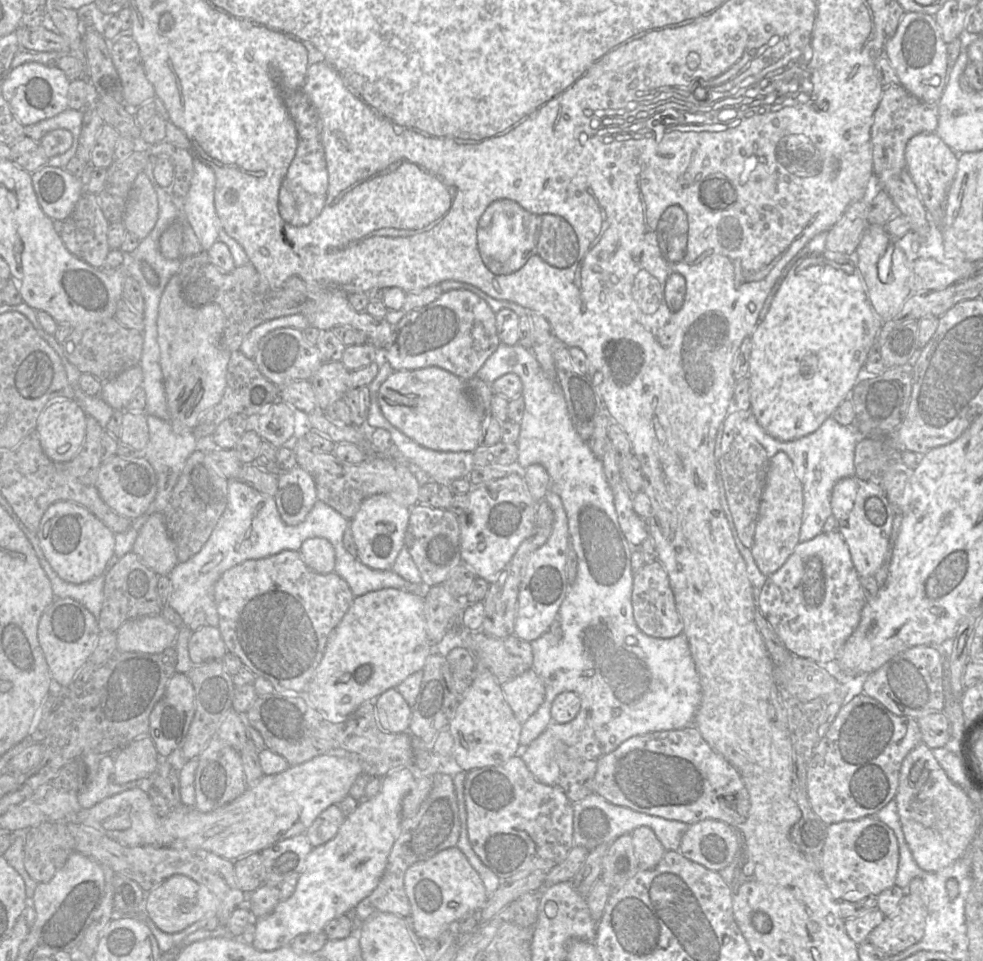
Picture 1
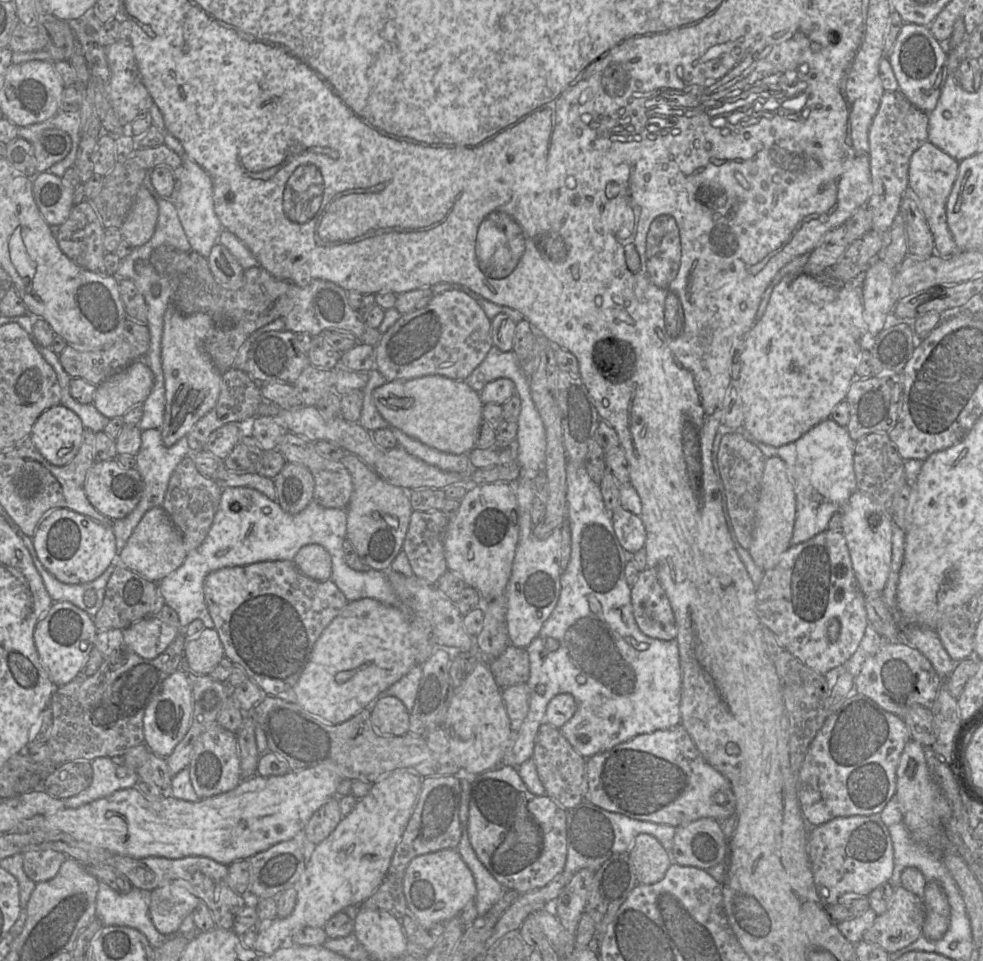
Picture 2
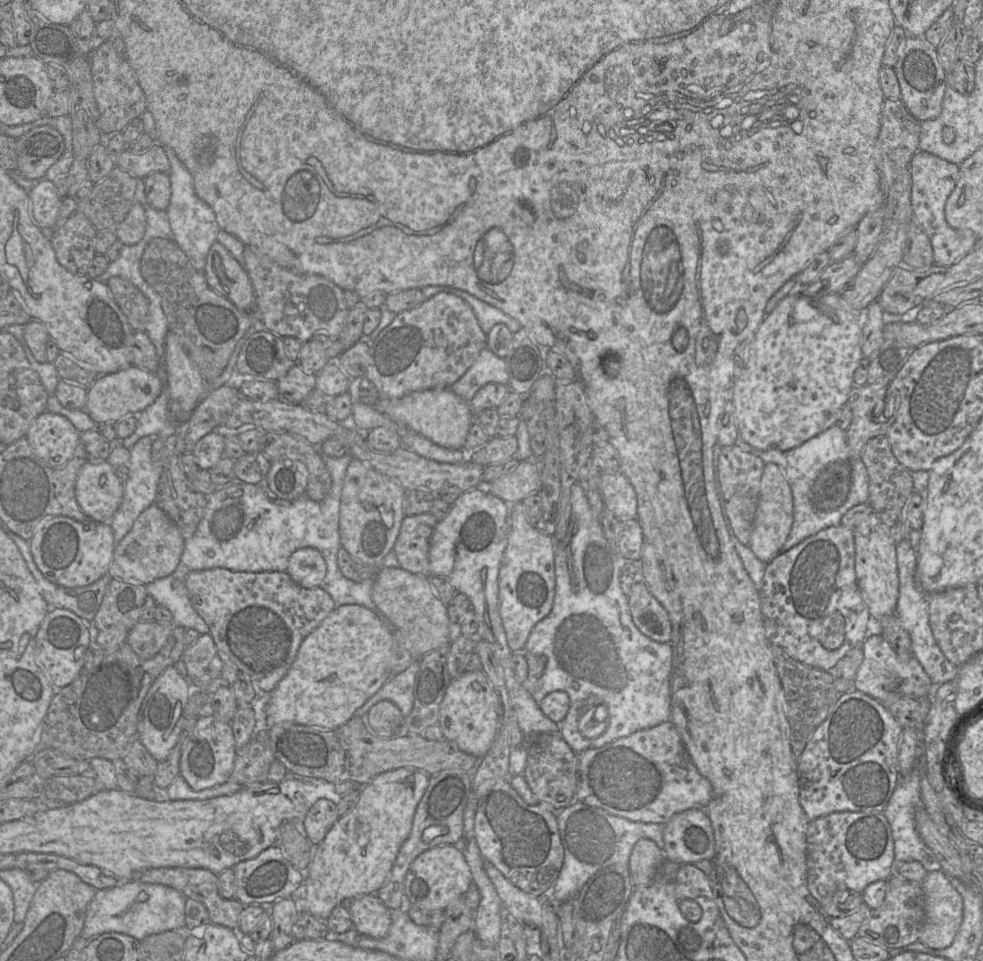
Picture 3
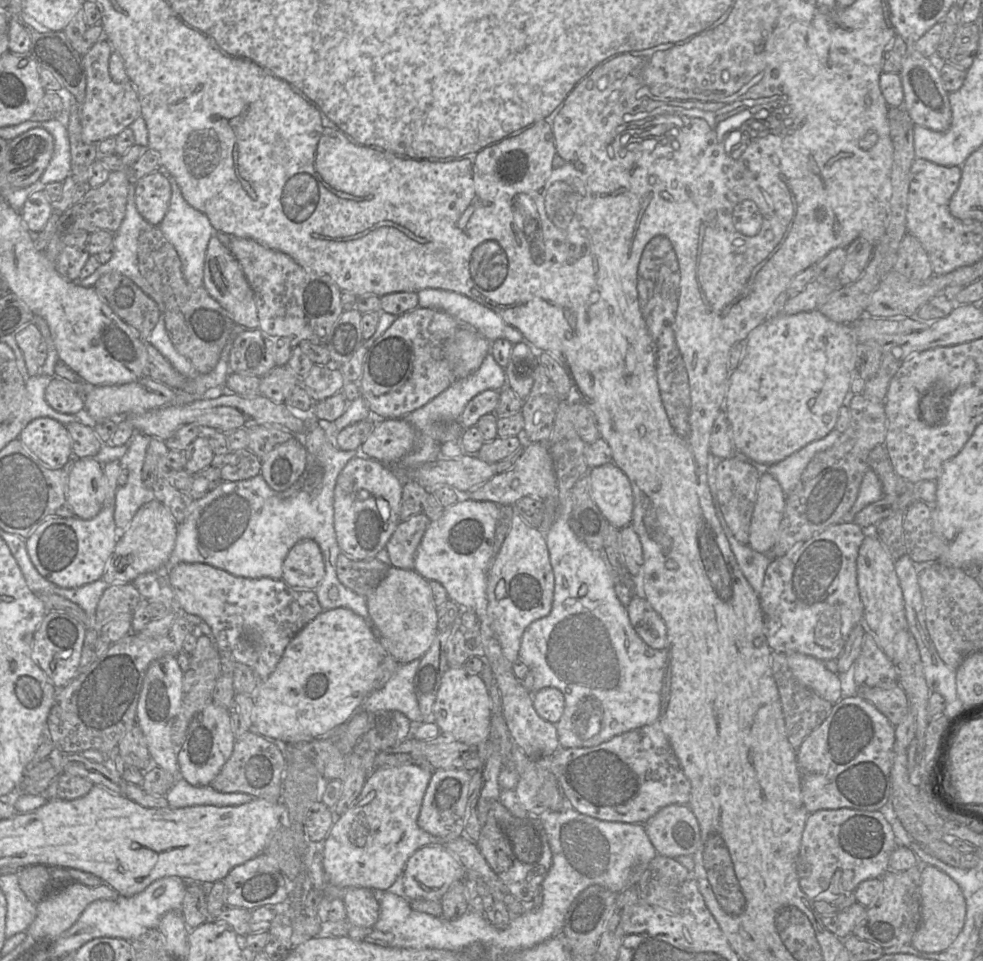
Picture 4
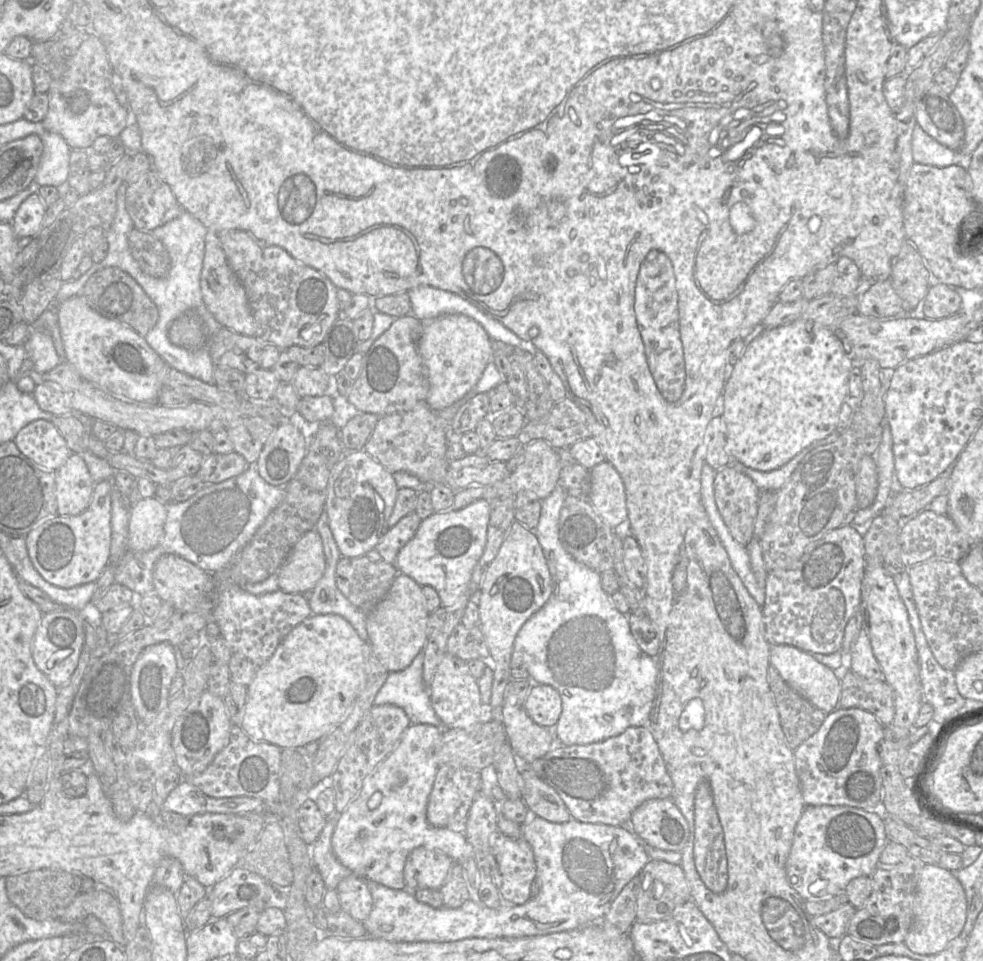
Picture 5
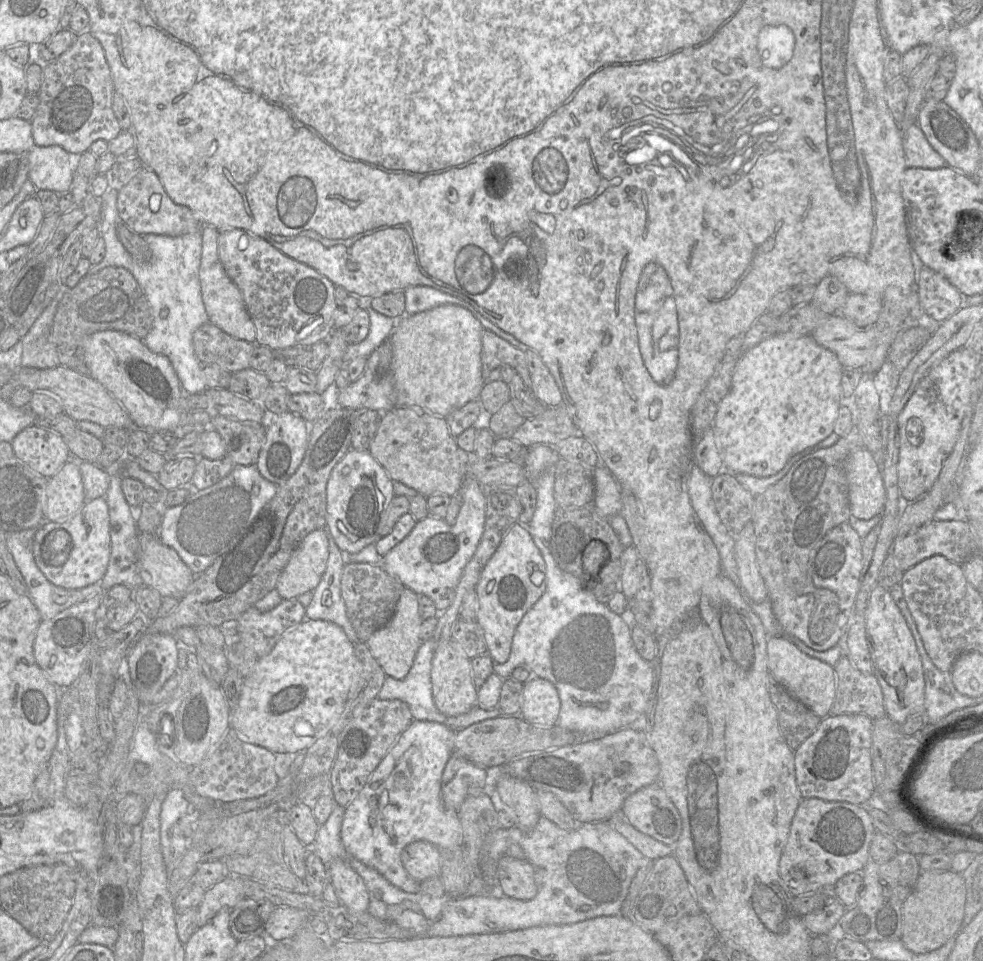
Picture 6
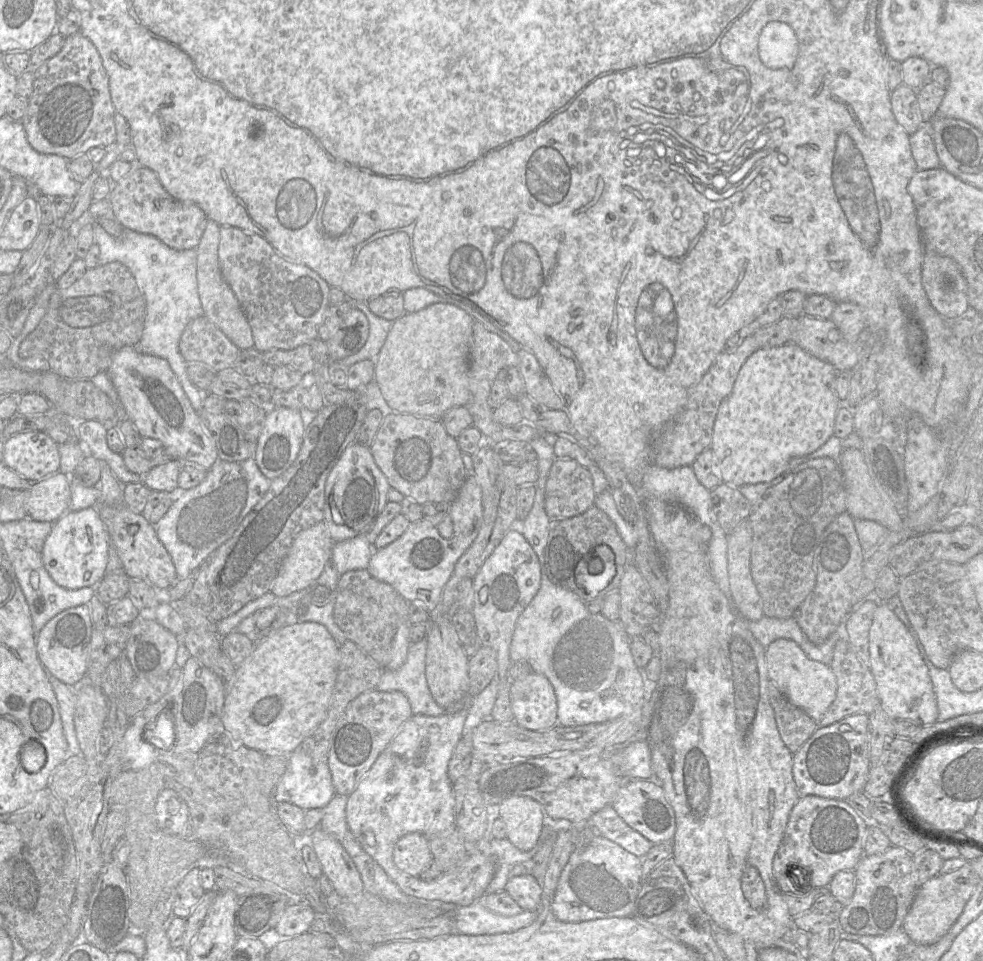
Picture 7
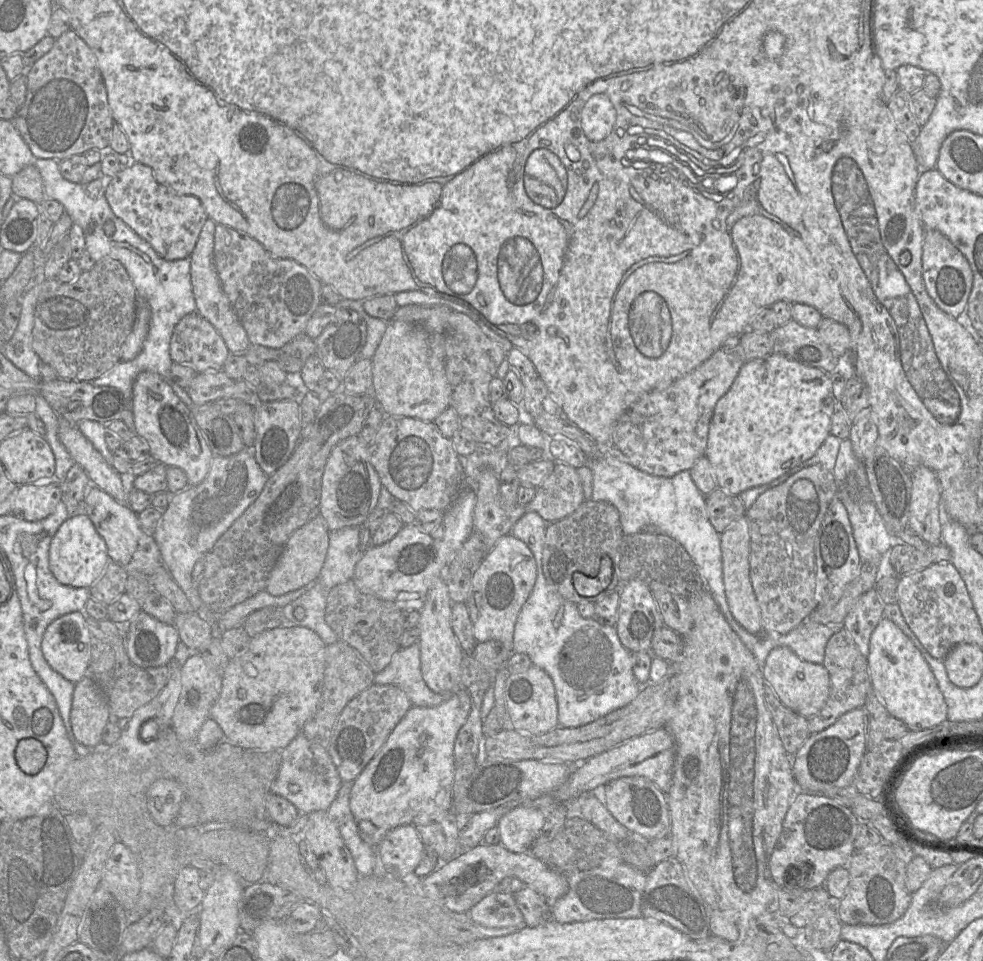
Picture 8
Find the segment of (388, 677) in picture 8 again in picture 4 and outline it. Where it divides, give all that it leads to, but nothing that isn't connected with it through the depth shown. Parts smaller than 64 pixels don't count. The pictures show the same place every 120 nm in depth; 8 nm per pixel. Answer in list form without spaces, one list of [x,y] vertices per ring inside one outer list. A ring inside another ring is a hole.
[[[415,659],[400,664],[390,680],[378,690],[373,690],[361,705],[368,713],[400,711],[414,724],[421,724],[422,714],[414,690],[414,676],[421,662]]]

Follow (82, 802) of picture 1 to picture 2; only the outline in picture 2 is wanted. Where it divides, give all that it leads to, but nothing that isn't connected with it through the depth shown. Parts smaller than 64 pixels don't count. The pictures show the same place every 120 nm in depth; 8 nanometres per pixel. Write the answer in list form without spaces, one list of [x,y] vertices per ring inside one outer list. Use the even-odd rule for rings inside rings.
[[[97,757],[91,761],[91,765],[91,784],[77,795],[63,799],[64,808],[78,808],[118,790],[132,788],[140,780],[136,770],[130,770],[126,777],[118,778],[117,766],[109,757]]]

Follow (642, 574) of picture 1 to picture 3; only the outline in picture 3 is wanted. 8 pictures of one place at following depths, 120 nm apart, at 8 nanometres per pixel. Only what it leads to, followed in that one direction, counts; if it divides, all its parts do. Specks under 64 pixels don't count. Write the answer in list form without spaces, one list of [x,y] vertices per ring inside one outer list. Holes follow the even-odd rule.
[[[635,580],[628,606],[634,625],[643,635],[655,642],[671,643],[672,624],[668,612],[642,580]]]

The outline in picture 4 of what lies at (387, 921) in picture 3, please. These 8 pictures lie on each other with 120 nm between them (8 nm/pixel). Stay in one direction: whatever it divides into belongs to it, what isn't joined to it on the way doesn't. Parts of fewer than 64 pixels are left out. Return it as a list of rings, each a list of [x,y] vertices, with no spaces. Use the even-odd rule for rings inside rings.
[[[349,887],[343,896],[347,920],[352,926],[372,927],[380,916],[378,893],[370,888]]]

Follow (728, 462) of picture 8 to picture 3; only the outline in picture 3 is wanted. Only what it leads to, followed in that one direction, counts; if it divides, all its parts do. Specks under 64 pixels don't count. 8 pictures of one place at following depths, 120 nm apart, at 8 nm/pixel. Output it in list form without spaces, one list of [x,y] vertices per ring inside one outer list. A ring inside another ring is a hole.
[[[802,293],[789,294],[763,319],[758,329],[747,343],[746,361],[734,379],[730,391],[730,399],[734,403],[736,423],[739,431],[739,442],[745,442],[757,450],[777,449],[790,450],[809,438],[827,430],[836,424],[841,409],[848,403],[850,391],[854,386],[854,373],[861,359],[862,326],[860,311],[854,310],[841,294],[828,294],[821,297],[807,297]]]

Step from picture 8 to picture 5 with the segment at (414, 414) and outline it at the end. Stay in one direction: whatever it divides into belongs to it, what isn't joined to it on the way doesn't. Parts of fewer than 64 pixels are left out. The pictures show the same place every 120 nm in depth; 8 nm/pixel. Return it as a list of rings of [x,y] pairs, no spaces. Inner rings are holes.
[[[444,315],[422,322],[423,327],[418,339],[418,351],[425,377],[429,382],[426,403],[431,410],[438,412],[462,399],[477,384],[486,365],[493,359],[493,341],[477,321],[466,315]]]

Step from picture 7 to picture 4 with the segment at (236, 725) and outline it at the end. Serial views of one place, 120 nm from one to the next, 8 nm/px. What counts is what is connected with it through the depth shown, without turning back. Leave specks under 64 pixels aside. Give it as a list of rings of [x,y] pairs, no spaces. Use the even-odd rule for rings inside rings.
[[[340,607],[322,611],[287,645],[269,678],[260,681],[253,696],[251,731],[285,744],[323,739],[318,737],[362,711],[362,703],[373,691],[373,682],[378,677],[385,650],[364,618],[351,609]]]

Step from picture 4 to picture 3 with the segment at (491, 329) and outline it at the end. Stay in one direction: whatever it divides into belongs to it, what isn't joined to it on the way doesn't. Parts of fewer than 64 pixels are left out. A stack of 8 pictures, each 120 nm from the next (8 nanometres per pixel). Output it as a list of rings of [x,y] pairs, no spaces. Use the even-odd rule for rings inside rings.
[[[427,286],[422,288],[421,291],[425,300],[430,299],[441,292],[452,293],[464,299],[471,306],[477,321],[485,334],[488,334],[492,327],[499,323],[505,324],[513,334],[522,328],[521,324],[516,319],[466,291],[448,286]]]

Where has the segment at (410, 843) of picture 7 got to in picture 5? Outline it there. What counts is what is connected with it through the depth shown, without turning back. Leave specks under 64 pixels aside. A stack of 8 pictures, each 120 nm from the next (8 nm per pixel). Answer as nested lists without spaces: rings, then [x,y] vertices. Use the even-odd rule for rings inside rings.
[[[426,847],[413,849],[406,859],[404,879],[406,889],[440,889],[454,861],[444,853]]]

